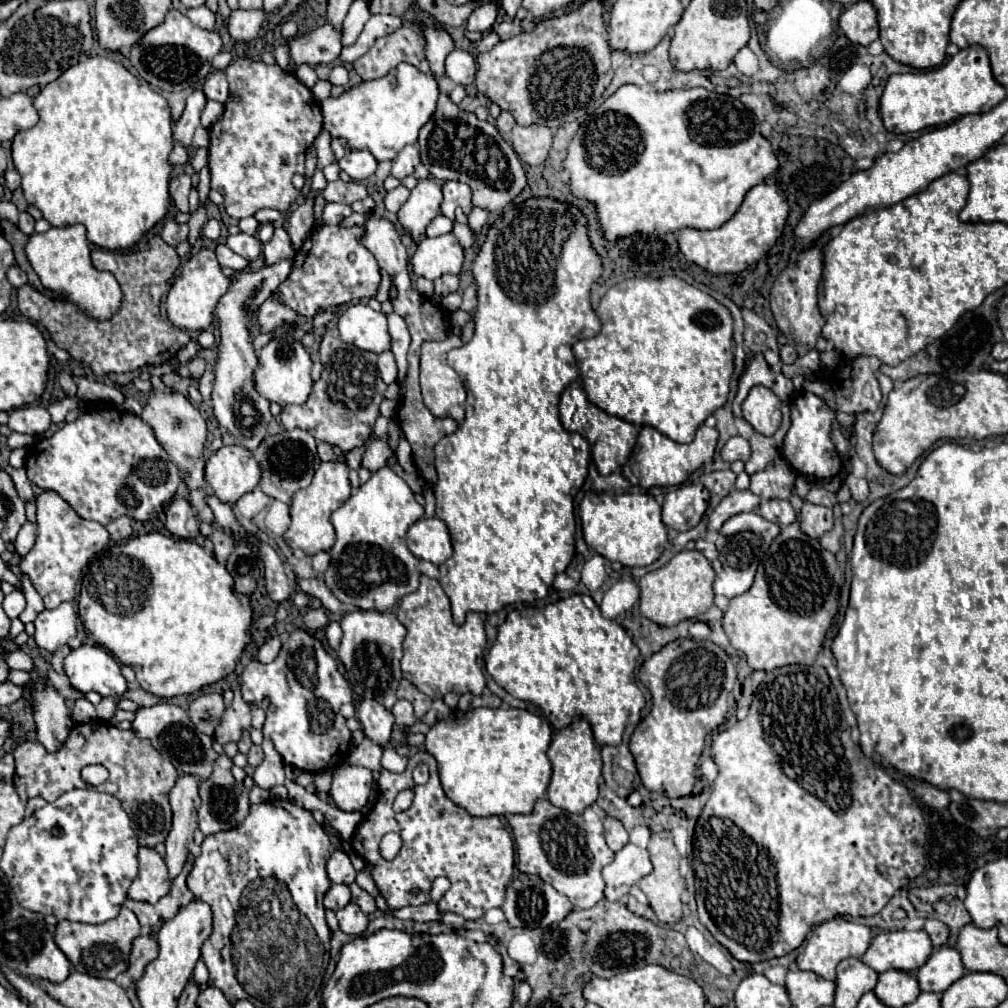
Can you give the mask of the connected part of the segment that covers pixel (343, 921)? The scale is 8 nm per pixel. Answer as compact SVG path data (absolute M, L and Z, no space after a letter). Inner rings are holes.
M349 902L345 908L337 910L337 920L339 928L351 936L361 936L369 924L367 914L363 914L355 902Z

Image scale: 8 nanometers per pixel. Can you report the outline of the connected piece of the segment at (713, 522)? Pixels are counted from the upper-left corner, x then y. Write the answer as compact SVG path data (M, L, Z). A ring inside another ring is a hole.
M733 490L729 496L725 496L721 500L719 506L715 506L715 510L711 512L709 516L709 522L707 522L707 530L711 532L717 532L725 520L729 520L731 516L735 514L741 514L741 512L753 512L757 506L759 506L761 498L755 496L753 492L749 490Z

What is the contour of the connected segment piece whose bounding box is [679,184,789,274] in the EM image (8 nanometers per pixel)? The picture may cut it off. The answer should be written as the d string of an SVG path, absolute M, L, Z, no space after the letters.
M757 184L753 186L735 216L715 230L695 230L681 228L679 230L679 248L689 262L713 272L713 274L739 274L751 266L755 266L781 236L789 206L777 186Z

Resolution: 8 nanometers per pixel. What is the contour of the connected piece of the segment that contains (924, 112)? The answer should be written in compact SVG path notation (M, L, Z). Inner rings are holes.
M975 44L959 50L937 68L909 74L893 74L887 80L885 92L881 96L881 118L885 128L893 134L917 132L929 126L949 124L951 120L965 114L989 112L993 106L1005 100L1005 96L1007 88L993 78L987 50Z

